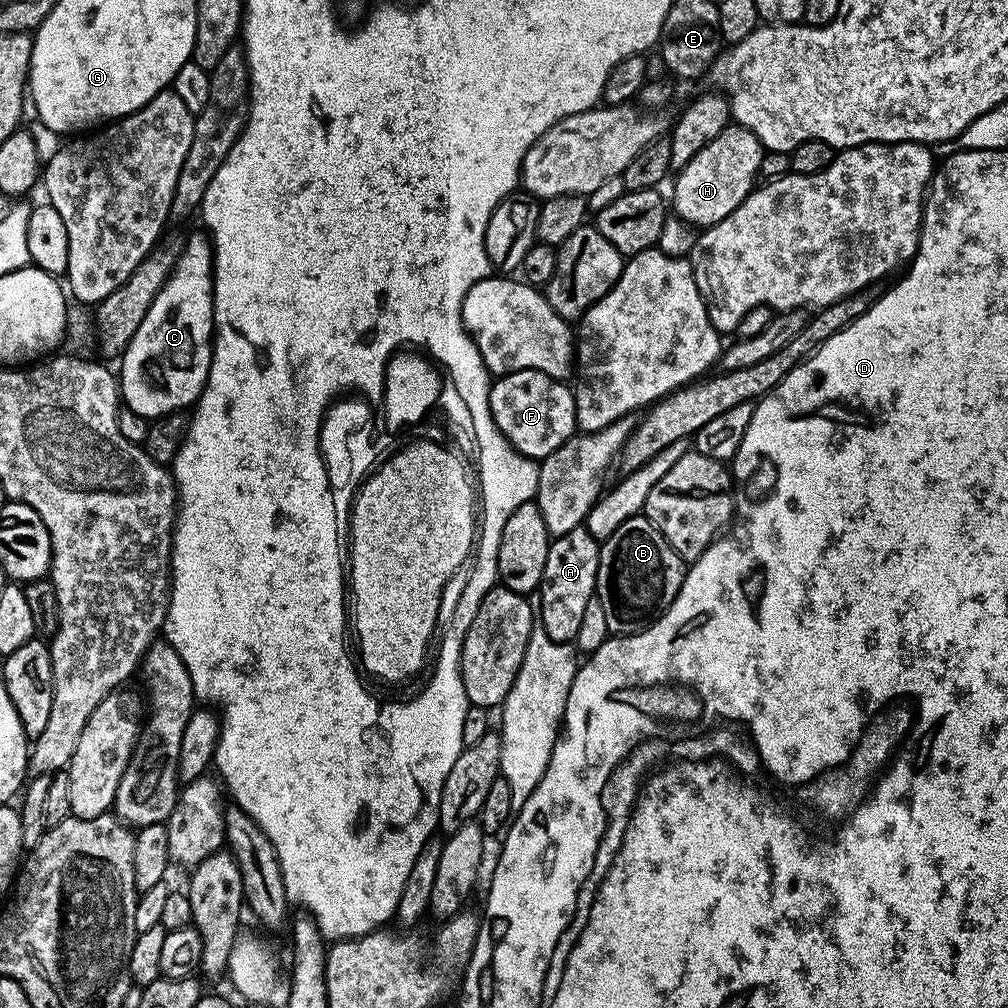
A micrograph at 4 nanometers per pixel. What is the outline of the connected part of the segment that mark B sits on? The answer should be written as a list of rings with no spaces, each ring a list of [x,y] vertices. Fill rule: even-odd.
[[[644,515],[622,522],[622,526],[618,526],[618,530],[614,530],[614,534],[610,534],[610,538],[601,543],[596,579],[595,597],[601,600],[606,612],[609,633],[630,636],[633,632],[641,632],[643,628],[650,627],[674,602],[684,581],[685,571],[686,561],[674,550],[674,546],[670,546],[670,542],[666,542],[666,538],[662,538],[660,531]]]

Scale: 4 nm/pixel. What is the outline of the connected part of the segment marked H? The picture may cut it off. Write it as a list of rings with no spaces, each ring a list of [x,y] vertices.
[[[739,126],[724,128],[714,142],[702,146],[702,150],[675,173],[676,189],[672,192],[672,200],[670,196],[671,211],[697,230],[712,228],[722,222],[722,218],[730,215],[754,191],[765,151],[764,145],[750,130]]]

